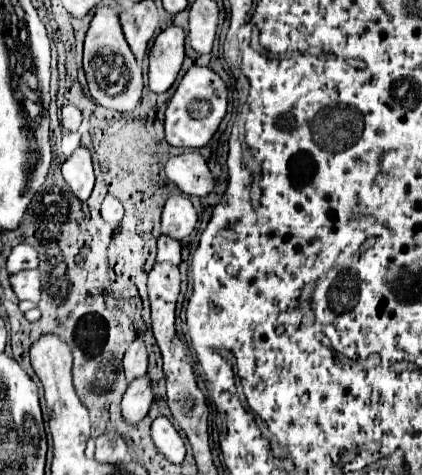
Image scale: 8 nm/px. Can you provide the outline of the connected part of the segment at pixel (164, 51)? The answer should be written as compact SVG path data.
M168 26L162 30L150 50L148 86L152 92L166 92L184 60L184 30L180 26Z

